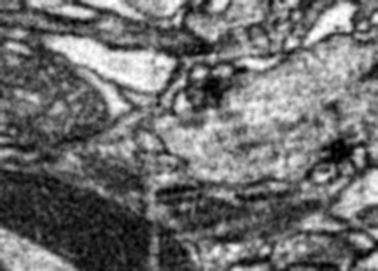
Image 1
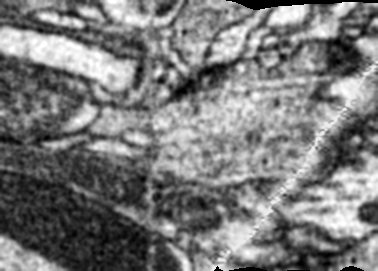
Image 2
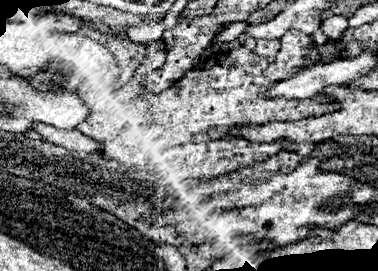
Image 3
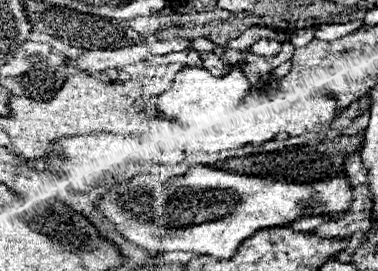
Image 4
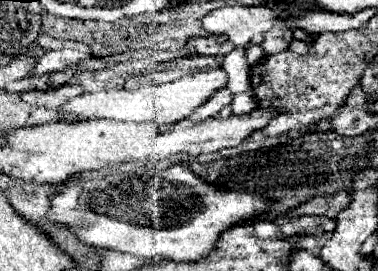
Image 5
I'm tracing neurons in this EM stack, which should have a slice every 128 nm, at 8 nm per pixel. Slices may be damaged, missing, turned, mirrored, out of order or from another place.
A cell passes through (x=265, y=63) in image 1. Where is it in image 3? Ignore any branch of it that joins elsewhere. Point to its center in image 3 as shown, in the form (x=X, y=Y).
(x=305, y=14)

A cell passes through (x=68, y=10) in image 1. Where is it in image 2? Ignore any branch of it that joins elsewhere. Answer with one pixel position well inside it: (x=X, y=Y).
(x=49, y=18)

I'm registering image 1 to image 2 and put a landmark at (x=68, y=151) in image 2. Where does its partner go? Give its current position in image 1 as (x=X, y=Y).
(x=71, y=148)

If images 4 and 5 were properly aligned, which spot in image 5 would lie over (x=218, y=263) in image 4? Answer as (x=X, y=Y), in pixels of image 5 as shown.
(x=212, y=266)

